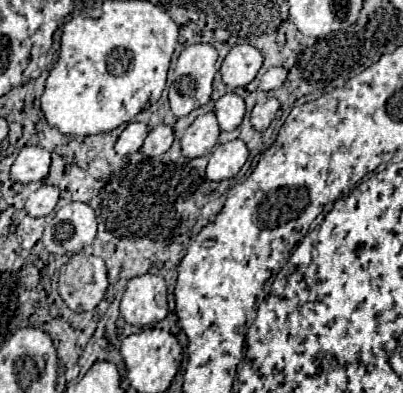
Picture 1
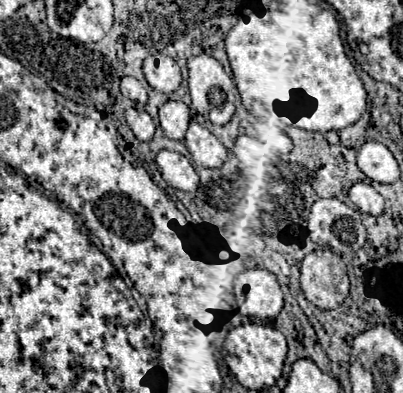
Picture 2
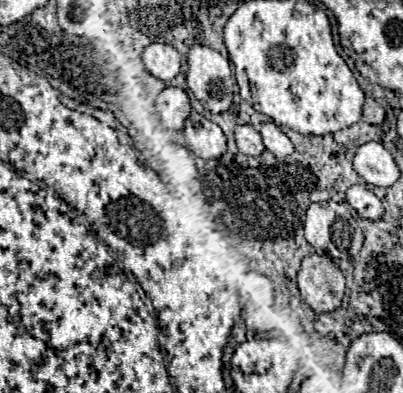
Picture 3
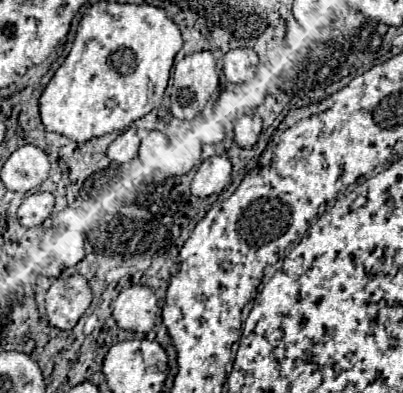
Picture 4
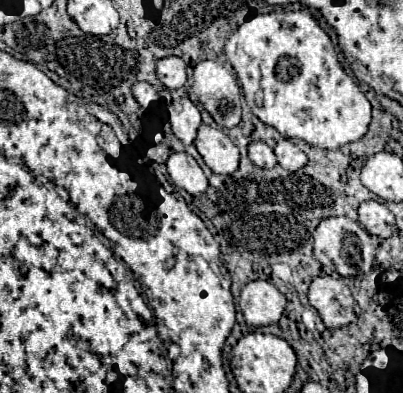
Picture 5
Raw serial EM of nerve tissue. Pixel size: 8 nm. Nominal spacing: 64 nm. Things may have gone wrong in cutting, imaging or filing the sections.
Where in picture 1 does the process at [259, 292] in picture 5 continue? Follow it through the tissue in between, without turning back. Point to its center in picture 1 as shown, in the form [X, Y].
[144, 302]

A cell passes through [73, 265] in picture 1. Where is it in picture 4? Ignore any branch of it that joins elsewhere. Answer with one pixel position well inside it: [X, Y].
[67, 300]

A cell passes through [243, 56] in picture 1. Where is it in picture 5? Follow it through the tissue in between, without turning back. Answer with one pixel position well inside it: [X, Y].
[171, 71]

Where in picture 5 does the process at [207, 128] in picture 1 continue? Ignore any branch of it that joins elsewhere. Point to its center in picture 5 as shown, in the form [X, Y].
[222, 156]

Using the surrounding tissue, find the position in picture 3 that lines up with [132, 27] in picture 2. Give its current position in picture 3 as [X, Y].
[129, 13]

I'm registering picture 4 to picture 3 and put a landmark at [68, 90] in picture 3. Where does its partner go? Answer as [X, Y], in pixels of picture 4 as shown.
[332, 88]

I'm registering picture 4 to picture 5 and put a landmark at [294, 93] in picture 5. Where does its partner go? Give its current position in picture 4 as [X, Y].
[114, 87]

